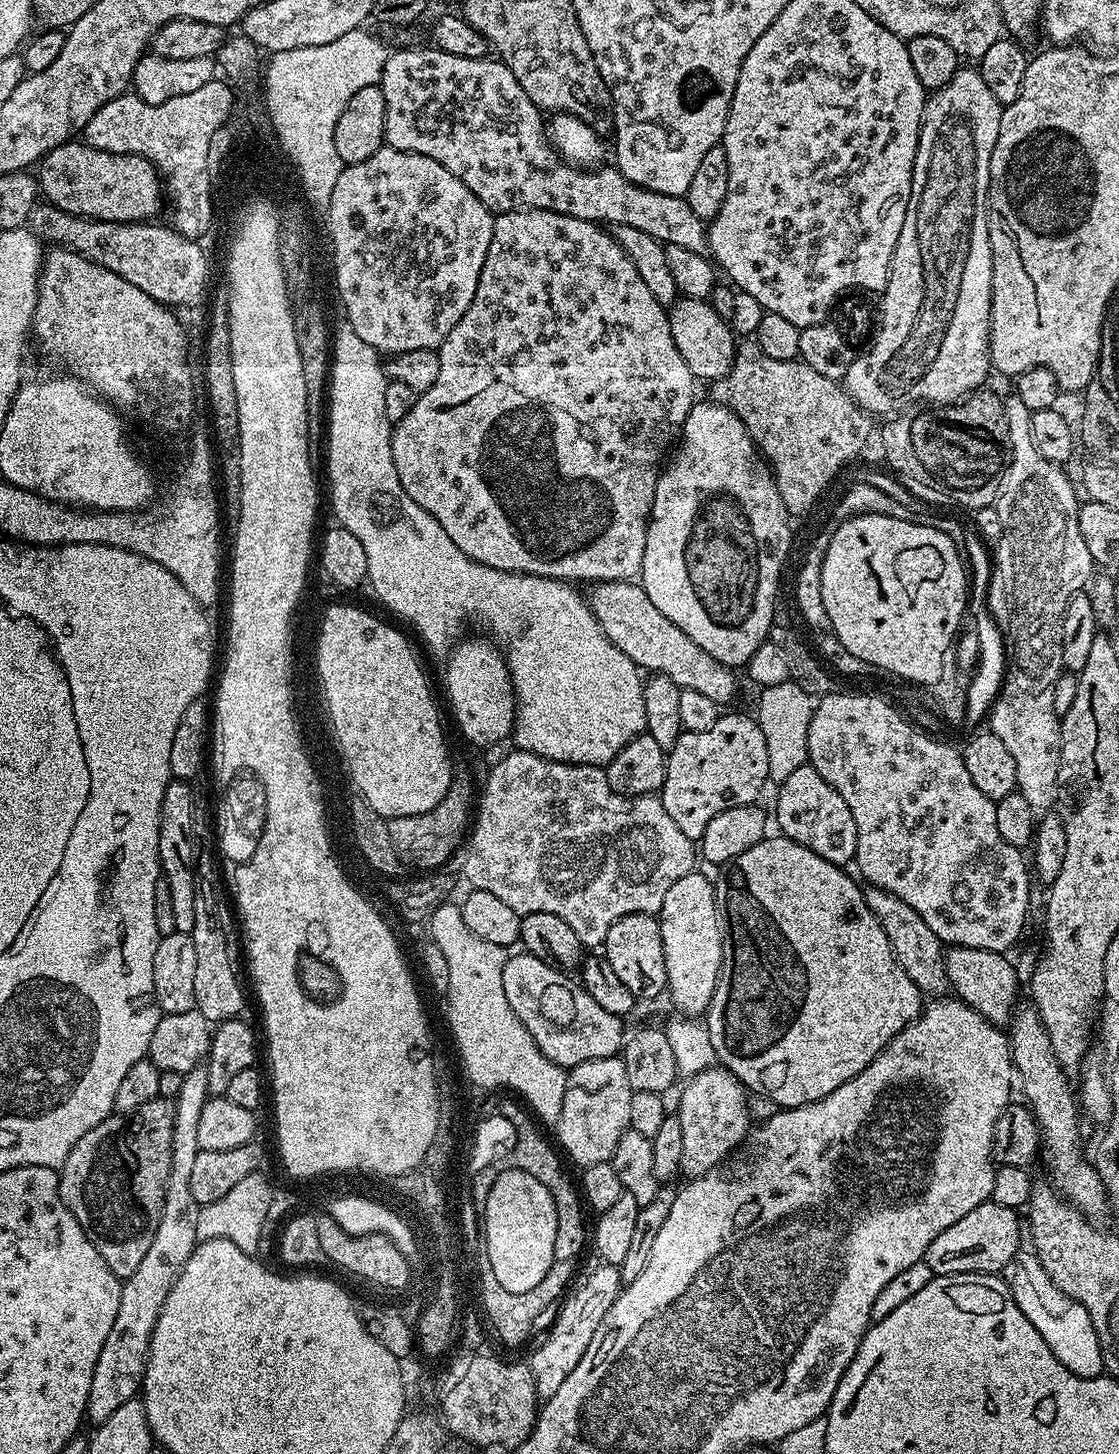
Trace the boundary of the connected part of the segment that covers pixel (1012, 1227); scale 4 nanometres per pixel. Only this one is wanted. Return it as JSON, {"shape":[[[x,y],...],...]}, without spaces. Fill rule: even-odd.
{"shape":[[[985,1202],[974,1206],[974,1210],[970,1210],[970,1214],[966,1214],[966,1218],[958,1218],[958,1222],[954,1222],[954,1226],[946,1226],[946,1230],[942,1230],[942,1234],[938,1234],[938,1238],[934,1238],[934,1242],[930,1242],[923,1263],[930,1266],[933,1276],[949,1276],[963,1272],[1000,1274],[1010,1258],[1013,1258],[1014,1254],[1022,1248],[1022,1242],[1020,1242],[1022,1220],[1021,1217],[1019,1220],[1016,1216],[1019,1216],[1017,1209],[1007,1208],[1001,1204]]]}

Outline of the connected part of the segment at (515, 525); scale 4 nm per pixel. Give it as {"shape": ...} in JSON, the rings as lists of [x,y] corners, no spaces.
{"shape":[[[523,207],[515,212],[499,213],[492,226],[486,262],[482,262],[478,290],[474,290],[474,302],[470,302],[466,314],[462,314],[458,326],[450,330],[448,339],[438,351],[438,382],[434,382],[430,390],[417,395],[414,410],[410,410],[406,418],[395,421],[392,430],[394,470],[398,470],[402,490],[406,490],[406,494],[410,494],[410,498],[426,510],[426,514],[436,519],[438,526],[450,534],[450,542],[454,542],[462,554],[494,570],[548,576],[552,580],[565,582],[632,580],[639,577],[654,490],[666,453],[679,437],[692,409],[694,377],[682,354],[678,354],[678,346],[674,346],[674,334],[670,334],[665,305],[650,294],[646,282],[642,282],[642,274],[638,274],[634,262],[626,250],[618,246],[611,231],[590,220],[553,212],[551,208]]]}

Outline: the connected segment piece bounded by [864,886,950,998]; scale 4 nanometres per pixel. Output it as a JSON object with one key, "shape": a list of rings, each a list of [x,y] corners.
{"shape":[[[868,886],[864,888],[864,897],[866,906],[870,906],[874,918],[878,918],[882,930],[886,930],[886,938],[890,942],[894,958],[900,963],[902,970],[910,974],[910,982],[914,982],[914,986],[918,986],[918,990],[925,997],[943,997],[950,988],[944,961],[946,948],[940,943],[934,930],[930,930],[930,926],[922,922],[922,917],[918,915],[918,910],[914,910],[914,906],[906,906],[902,898],[886,890]]]}

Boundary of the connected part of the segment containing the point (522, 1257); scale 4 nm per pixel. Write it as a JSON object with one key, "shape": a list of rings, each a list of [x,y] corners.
{"shape":[[[506,1169],[490,1186],[482,1215],[482,1233],[494,1278],[513,1294],[523,1294],[538,1286],[538,1282],[546,1278],[546,1270],[557,1263],[554,1258],[555,1229],[556,1211],[550,1190],[546,1190],[538,1178],[522,1170]]]}

